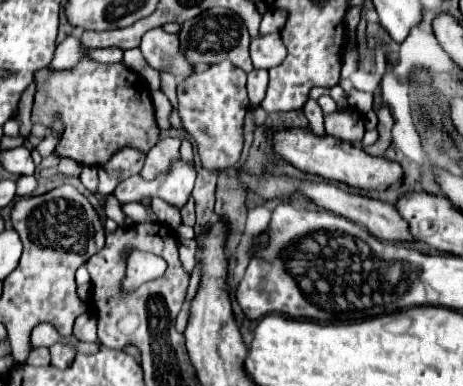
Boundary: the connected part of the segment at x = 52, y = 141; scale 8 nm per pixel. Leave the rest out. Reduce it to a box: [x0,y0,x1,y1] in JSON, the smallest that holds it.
[37,132,59,158]

